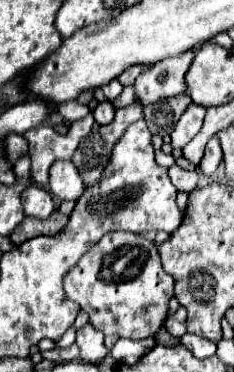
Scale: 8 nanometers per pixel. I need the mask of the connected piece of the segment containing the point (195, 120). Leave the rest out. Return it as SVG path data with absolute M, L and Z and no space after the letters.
M191 103L181 115L181 119L177 121L175 129L171 131L171 145L179 149L185 147L195 137L195 133L199 133L203 125L203 117L205 117L205 107Z

